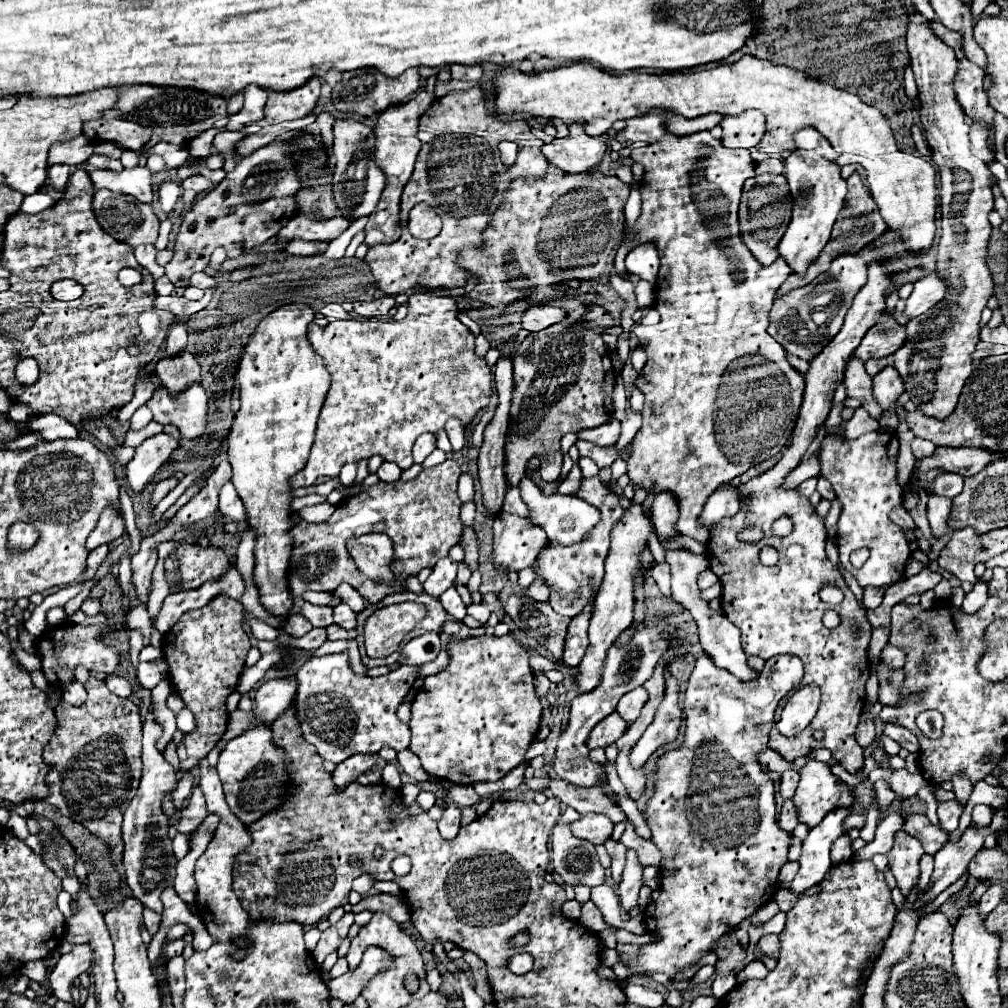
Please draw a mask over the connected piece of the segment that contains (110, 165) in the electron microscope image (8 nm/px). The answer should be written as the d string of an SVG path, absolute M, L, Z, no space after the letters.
M92 154L88 160L86 160L90 166L96 166L96 168L108 168L108 170L122 170L122 164L120 160L114 160L110 156L104 156L104 154Z

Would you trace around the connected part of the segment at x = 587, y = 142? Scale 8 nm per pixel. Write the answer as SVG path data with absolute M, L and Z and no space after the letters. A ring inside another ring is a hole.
M574 122L570 124L568 138L554 138L550 144L544 144L542 150L550 164L564 172L578 174L598 168L606 152L606 142L584 134L580 122Z

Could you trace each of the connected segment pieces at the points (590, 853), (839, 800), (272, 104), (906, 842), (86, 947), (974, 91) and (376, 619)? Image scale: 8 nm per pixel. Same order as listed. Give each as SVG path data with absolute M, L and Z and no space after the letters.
M566 810L562 814L562 820L554 826L550 846L552 864L556 868L556 874L560 874L566 884L604 884L604 868L598 862L594 846L570 832L570 824L578 818L580 814L576 810Z
M810 750L804 768L800 768L800 784L792 800L798 808L800 822L806 822L812 828L828 810L832 810L832 806L852 806L854 796L846 782L838 780L830 766L818 762Z
M314 76L310 78L304 86L296 90L286 90L286 92L268 92L268 102L266 102L266 118L258 122L260 126L266 124L276 124L284 120L294 120L300 118L300 114L310 114L312 108L316 106L320 96L320 78Z
M898 830L894 834L894 846L888 852L888 866L896 878L902 894L908 894L908 890L912 890L912 886L920 878L918 860L922 854L924 854L924 848L922 848L920 840L916 840L914 836L910 836L904 830Z
M76 944L72 952L62 954L50 972L50 994L64 1002L72 1002L72 994L70 994L72 982L80 974L88 972L92 958L94 954L90 944Z
M970 60L958 62L958 86L956 86L956 98L960 106L964 106L964 112L970 118L980 118L990 128L990 150L994 150L994 138L992 138L992 116L994 110L988 104L988 96L982 88L984 72L972 64Z
M400 602L376 608L364 624L364 646L372 658L382 658L398 650L404 636L426 616L426 606Z

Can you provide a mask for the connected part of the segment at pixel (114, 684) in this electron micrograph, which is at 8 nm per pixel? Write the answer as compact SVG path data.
M110 674L110 676L106 676L106 686L110 688L110 692L114 692L116 696L122 696L122 698L128 698L130 694L132 694L132 686L130 686L130 682L126 680L126 678L122 678L122 676L116 676L116 674Z

